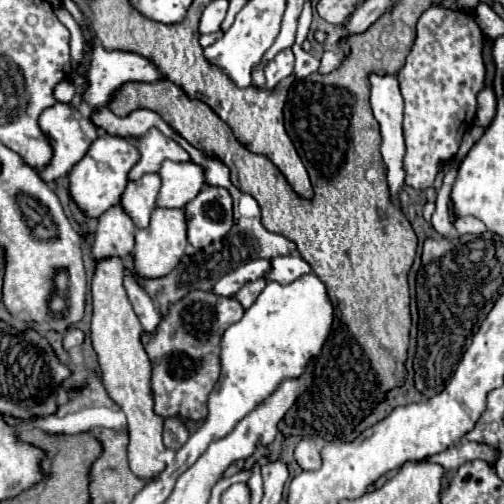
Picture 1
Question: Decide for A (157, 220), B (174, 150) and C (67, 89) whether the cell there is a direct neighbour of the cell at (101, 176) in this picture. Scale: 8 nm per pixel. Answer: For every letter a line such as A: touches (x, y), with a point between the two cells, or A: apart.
A: apart
B: touches (136, 161)
C: apart

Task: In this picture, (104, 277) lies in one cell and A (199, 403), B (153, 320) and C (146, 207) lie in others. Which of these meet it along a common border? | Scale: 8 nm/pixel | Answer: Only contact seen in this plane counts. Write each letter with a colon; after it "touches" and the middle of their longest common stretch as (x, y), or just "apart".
A: touches (150, 377)
B: touches (131, 302)
C: apart

